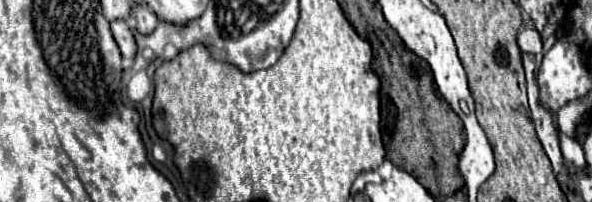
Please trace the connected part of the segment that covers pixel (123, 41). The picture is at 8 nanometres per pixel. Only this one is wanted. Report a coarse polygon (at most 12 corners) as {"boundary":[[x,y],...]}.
{"boundary":[[123,20],[111,22],[111,32],[123,58],[133,60],[133,32]]}

